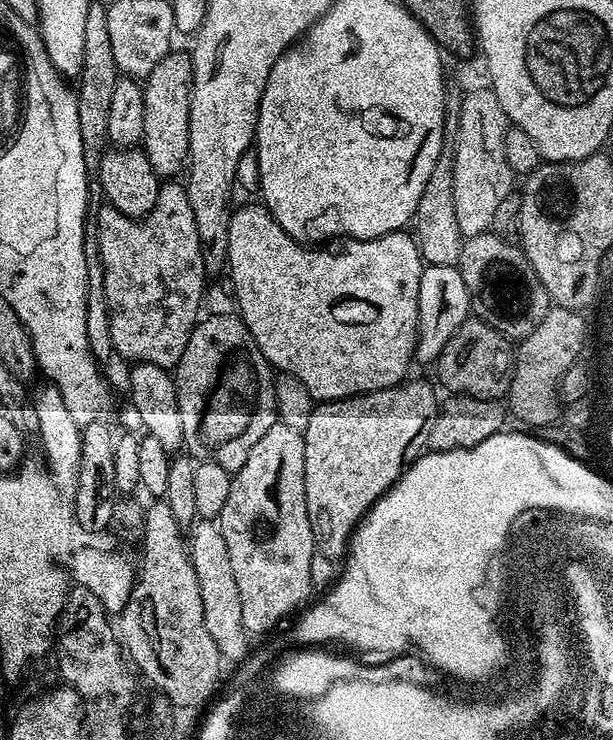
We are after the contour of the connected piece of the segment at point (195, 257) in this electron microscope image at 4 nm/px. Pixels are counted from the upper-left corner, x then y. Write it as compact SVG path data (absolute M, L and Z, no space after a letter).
M176 182L161 183L158 203L146 217L127 216L111 206L101 207L94 216L96 248L104 267L104 296L108 299L108 336L112 339L112 348L127 362L153 364L169 370L175 369L182 358L182 350L186 350L186 342L190 342L190 334L198 323L206 279L198 225L194 222L194 210L190 210L188 189L183 183L172 183Z

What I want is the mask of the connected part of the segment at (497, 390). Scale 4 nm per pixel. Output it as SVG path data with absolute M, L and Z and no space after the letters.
M469 318L458 326L454 338L446 342L442 354L434 361L434 369L440 379L439 387L449 388L449 393L479 400L503 401L511 384L513 359L514 348L508 337L482 319Z

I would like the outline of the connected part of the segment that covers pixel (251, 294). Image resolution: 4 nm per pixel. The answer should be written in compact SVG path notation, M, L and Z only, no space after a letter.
M256 202L256 204L248 204L245 208L237 207L233 211L232 217L230 218L230 246L228 247L228 263L226 265L227 275L232 275L232 288L236 291L236 300L240 303L240 309L238 309L238 315L244 324L250 330L250 334L254 338L254 342L262 350L262 354L267 358L268 363L272 365L273 369L289 372L294 374L294 378L298 378L298 382L302 382L302 386L306 386L306 390L310 390L313 401L316 402L327 402L330 400L344 400L348 396L361 396L364 392L373 392L374 390L382 390L383 388L392 388L395 384L401 383L409 375L408 367L414 364L414 357L416 354L416 333L418 331L418 286L420 285L420 279L424 273L426 264L421 259L419 246L417 241L413 239L411 235L407 236L407 231L401 230L398 232L391 232L385 236L379 236L373 240L357 240L355 242L348 242L345 248L340 248L337 252L331 252L328 248L320 248L324 246L309 246L304 242L297 242L292 236L286 234L286 230L282 230L282 226L275 218L272 213L264 207L263 203Z

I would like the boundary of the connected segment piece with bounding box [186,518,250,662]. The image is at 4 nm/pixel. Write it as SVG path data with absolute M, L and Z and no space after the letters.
M197 519L187 529L186 547L190 562L194 566L194 575L198 577L198 590L202 593L202 618L206 622L206 630L210 630L210 638L214 638L225 661L240 662L250 651L250 645L248 645L250 633L244 628L242 622L238 582L234 582L230 553L226 550L226 538L222 538L219 523L215 519Z

